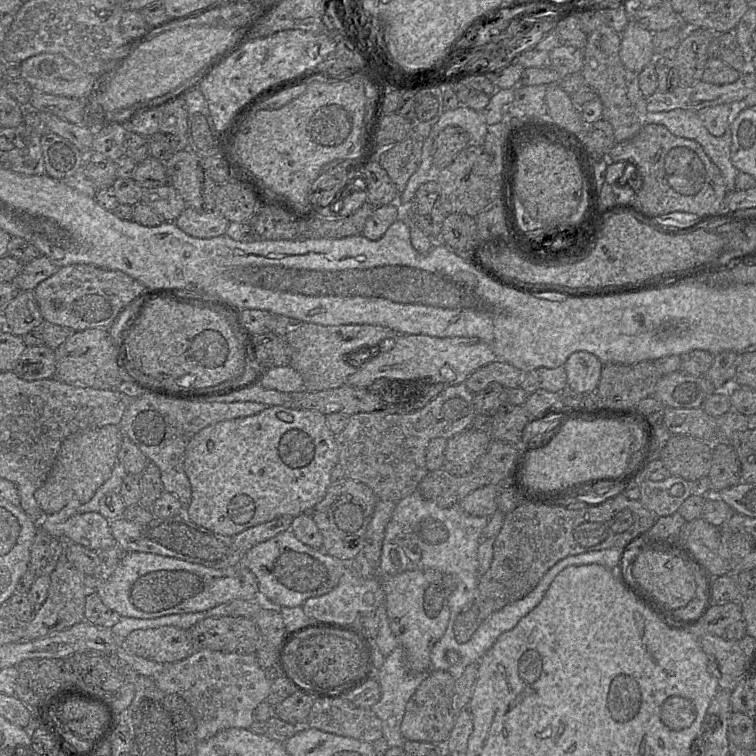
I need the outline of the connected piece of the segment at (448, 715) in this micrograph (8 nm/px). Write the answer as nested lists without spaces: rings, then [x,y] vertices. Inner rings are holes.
[[[431,669],[408,701],[401,723],[401,734],[407,741],[446,744],[455,724],[451,707],[456,678],[446,670]]]

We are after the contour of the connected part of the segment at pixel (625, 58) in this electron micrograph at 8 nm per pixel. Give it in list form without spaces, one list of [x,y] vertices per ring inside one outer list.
[[[630,20],[621,33],[619,51],[620,60],[627,69],[640,73],[648,63],[655,61],[653,35],[654,32]]]

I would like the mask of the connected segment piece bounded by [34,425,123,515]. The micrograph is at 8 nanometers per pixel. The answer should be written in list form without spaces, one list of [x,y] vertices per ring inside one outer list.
[[[119,425],[85,429],[66,438],[46,480],[34,493],[44,514],[51,515],[63,508],[77,507],[90,501],[97,489],[110,478],[118,461],[122,439]]]

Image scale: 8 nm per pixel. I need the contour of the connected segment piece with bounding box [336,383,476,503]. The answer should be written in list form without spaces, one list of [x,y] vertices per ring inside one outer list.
[[[465,384],[450,385],[423,408],[411,413],[388,413],[374,411],[349,416],[345,429],[336,436],[339,464],[346,477],[368,486],[378,500],[397,503],[417,489],[419,482],[427,474],[425,454],[428,443],[434,438],[450,438],[470,428],[475,417],[474,393]]]

